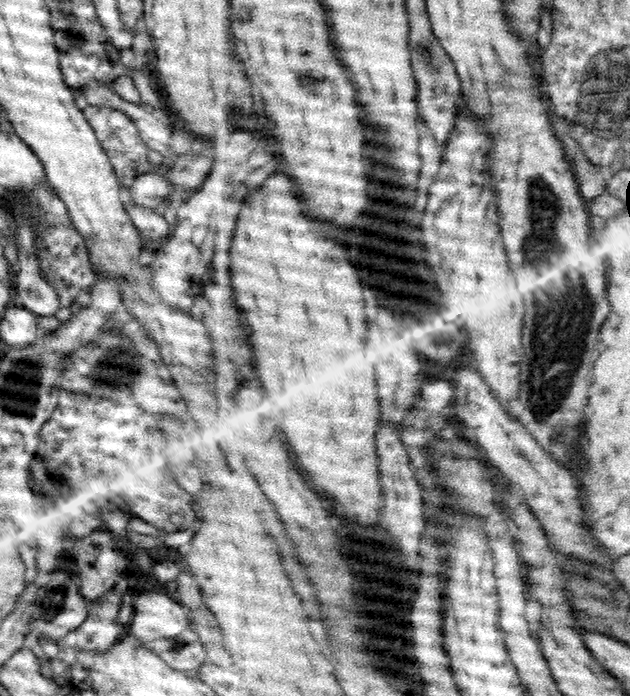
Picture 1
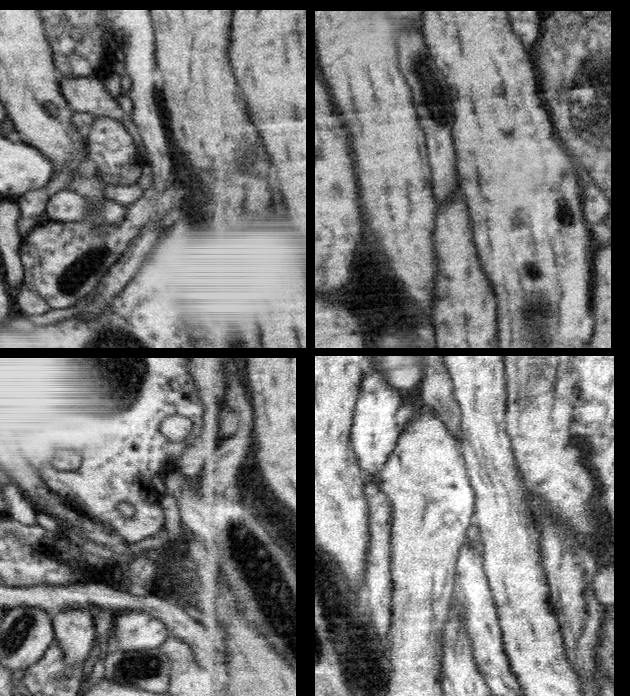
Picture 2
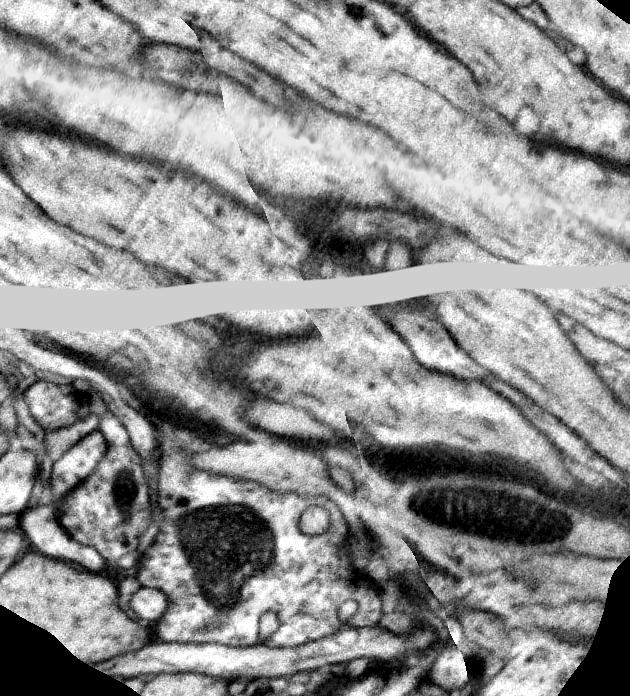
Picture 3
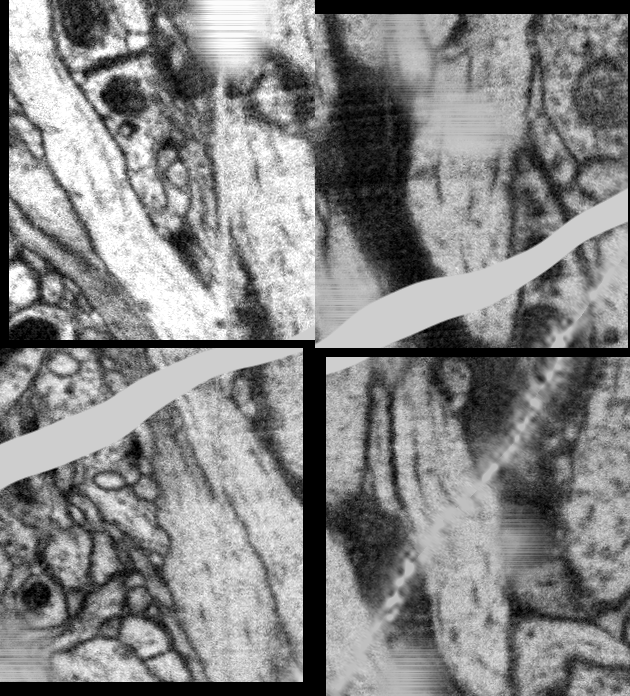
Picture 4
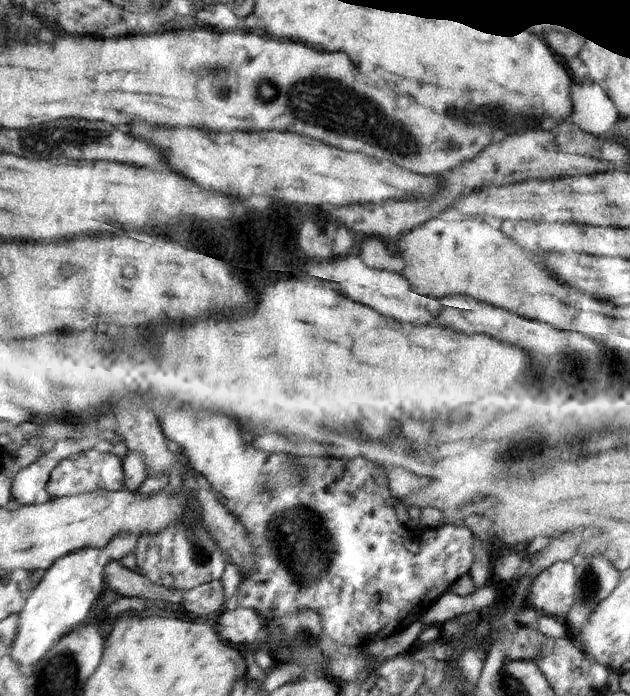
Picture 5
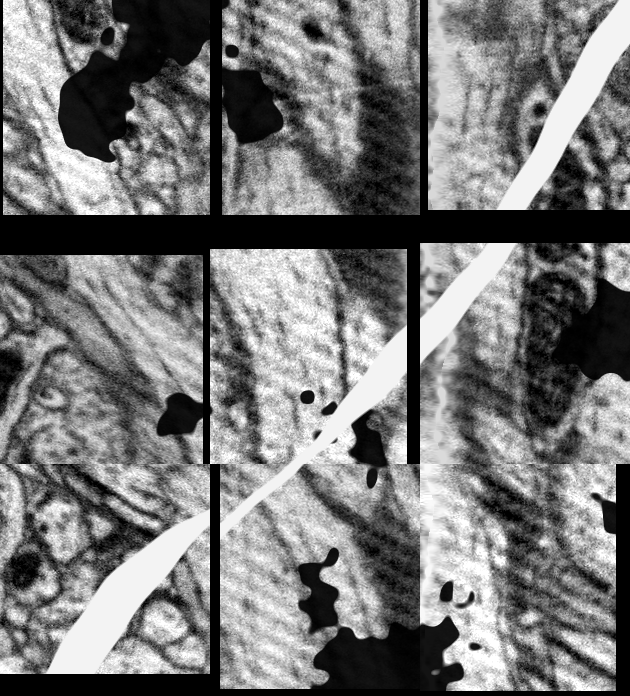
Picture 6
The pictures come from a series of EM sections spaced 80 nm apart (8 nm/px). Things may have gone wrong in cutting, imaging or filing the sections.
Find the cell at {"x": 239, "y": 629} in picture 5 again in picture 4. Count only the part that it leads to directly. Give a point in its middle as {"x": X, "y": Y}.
{"x": 19, "y": 286}

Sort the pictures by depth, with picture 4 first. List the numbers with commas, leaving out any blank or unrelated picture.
4, 6, 1, 5, 2, 3

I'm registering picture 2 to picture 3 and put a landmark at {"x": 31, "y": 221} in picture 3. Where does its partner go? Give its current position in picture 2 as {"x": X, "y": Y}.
{"x": 215, "y": 46}

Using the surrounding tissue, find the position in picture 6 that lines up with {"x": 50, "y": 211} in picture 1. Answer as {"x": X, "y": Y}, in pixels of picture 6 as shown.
{"x": 45, "y": 187}

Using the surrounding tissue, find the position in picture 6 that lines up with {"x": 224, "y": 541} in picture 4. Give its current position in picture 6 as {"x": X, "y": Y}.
{"x": 246, "y": 532}

